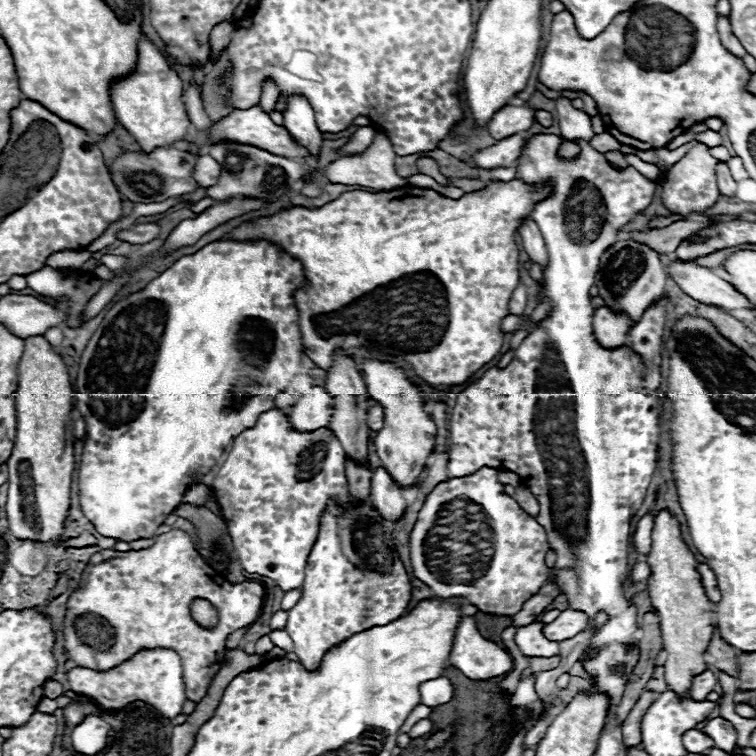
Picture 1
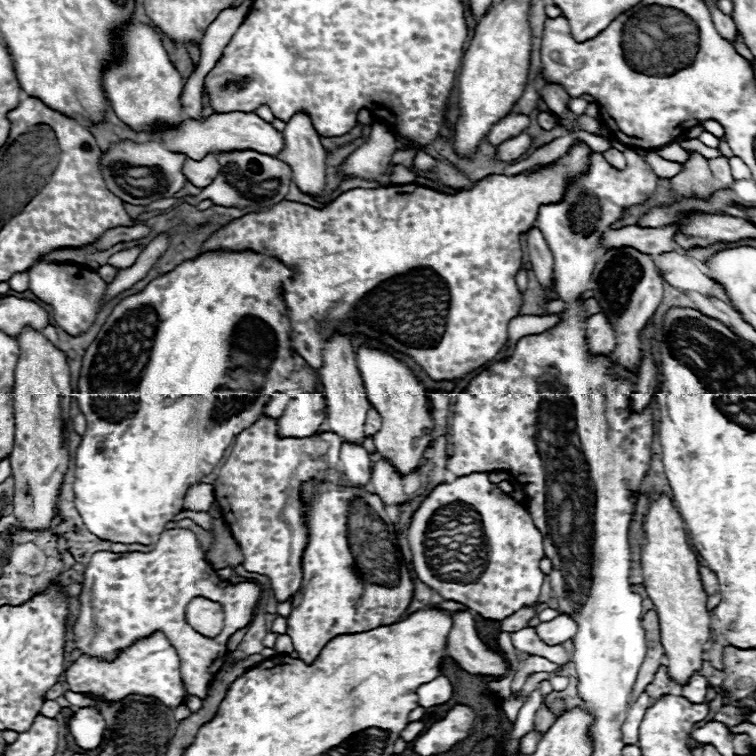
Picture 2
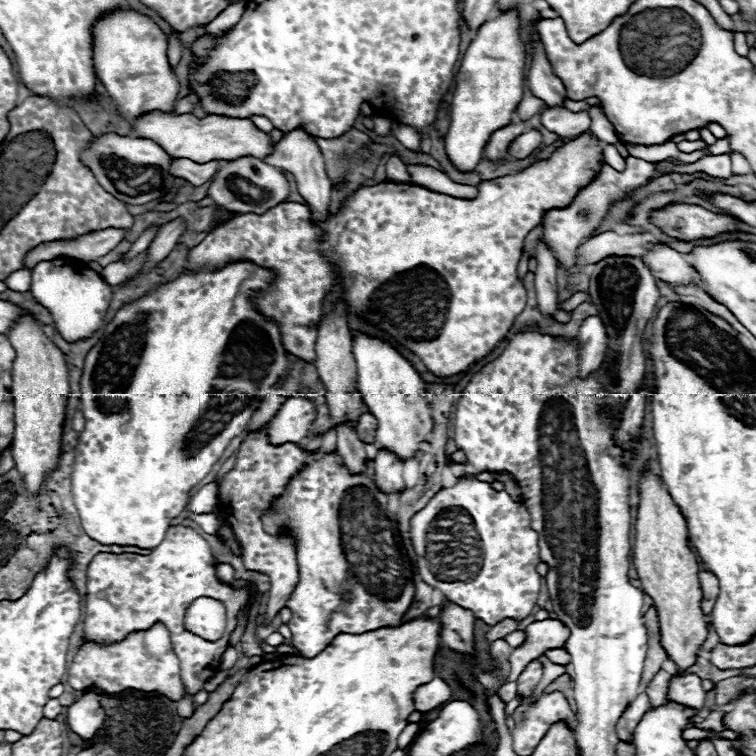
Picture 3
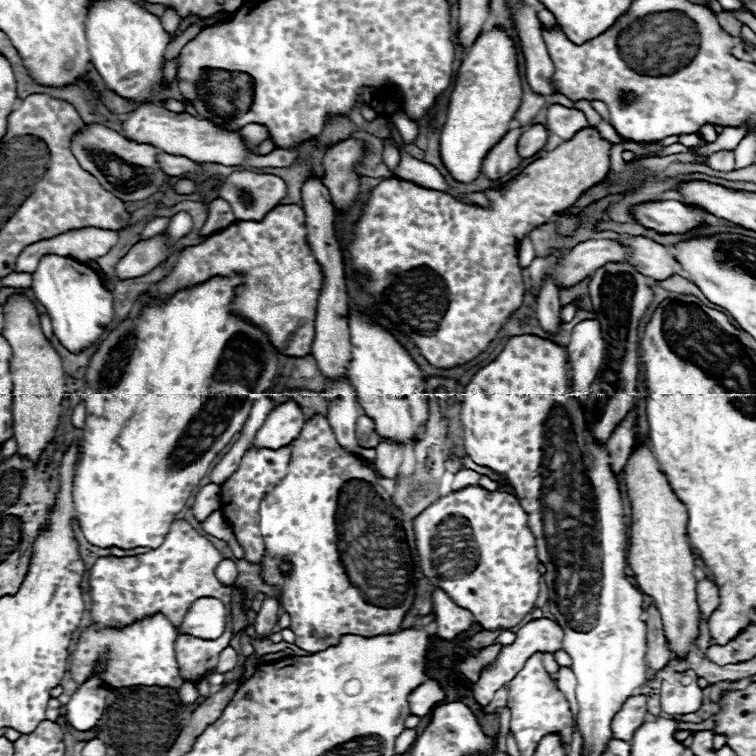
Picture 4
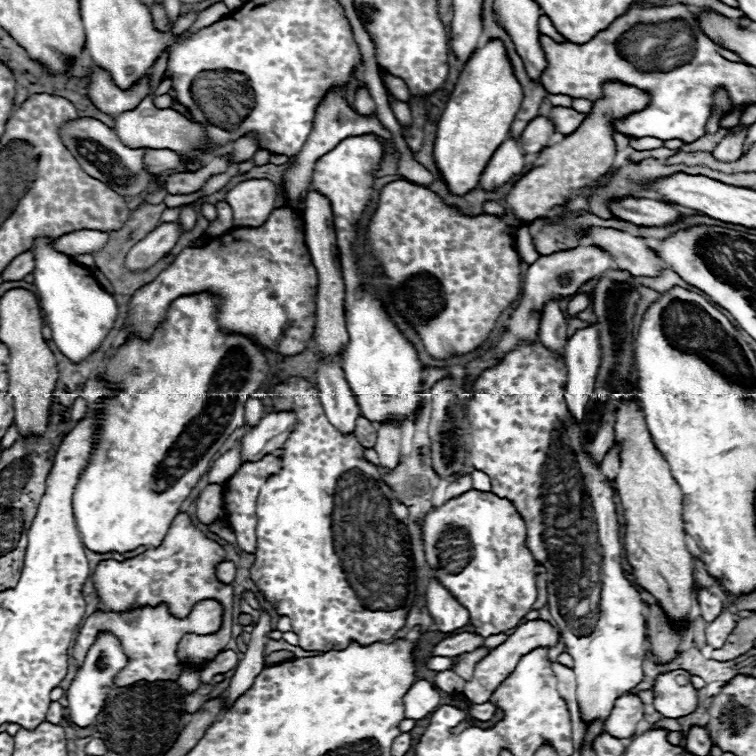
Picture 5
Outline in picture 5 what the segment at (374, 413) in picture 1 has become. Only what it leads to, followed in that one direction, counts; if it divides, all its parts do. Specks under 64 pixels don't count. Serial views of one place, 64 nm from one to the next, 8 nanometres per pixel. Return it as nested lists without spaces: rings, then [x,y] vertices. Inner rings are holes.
[[[360,416],[360,420],[356,420],[354,436],[356,436],[356,440],[360,440],[360,444],[362,444],[364,448],[374,448],[376,438],[378,438],[374,424],[372,424],[368,418],[364,418],[364,416]]]

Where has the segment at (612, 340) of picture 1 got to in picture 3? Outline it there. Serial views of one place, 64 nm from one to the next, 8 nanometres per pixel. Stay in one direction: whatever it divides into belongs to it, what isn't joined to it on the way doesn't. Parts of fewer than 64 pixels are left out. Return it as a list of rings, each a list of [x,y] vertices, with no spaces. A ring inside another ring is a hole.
[[[588,316],[580,330],[580,376],[588,376],[596,368],[600,368],[604,360],[604,352],[608,350],[608,334],[600,316]]]

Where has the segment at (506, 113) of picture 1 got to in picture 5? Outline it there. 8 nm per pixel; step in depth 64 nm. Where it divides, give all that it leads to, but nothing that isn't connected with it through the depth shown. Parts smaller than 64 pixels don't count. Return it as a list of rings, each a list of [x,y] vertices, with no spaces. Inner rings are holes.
[[[510,136],[508,140],[504,140],[504,144],[500,144],[500,148],[496,148],[492,158],[488,160],[488,164],[480,176],[480,184],[486,190],[502,186],[512,176],[522,174],[524,166],[526,166],[526,158],[520,150],[520,144],[516,140],[512,140],[512,136]]]

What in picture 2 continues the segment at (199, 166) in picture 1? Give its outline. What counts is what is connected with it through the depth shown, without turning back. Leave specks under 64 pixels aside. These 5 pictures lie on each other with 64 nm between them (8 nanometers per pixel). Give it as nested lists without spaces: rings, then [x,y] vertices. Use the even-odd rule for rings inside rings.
[[[208,154],[204,160],[186,160],[184,162],[184,174],[186,178],[198,186],[198,188],[206,188],[208,184],[212,184],[212,180],[218,176],[220,164],[216,160],[216,156]]]

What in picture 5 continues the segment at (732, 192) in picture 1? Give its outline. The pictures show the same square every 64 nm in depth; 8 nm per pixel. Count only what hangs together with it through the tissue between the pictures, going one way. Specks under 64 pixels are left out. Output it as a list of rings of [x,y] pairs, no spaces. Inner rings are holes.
[[[742,130],[736,138],[722,138],[722,142],[712,152],[714,158],[720,162],[736,162],[742,154],[742,142],[746,138],[746,132],[748,130]]]

